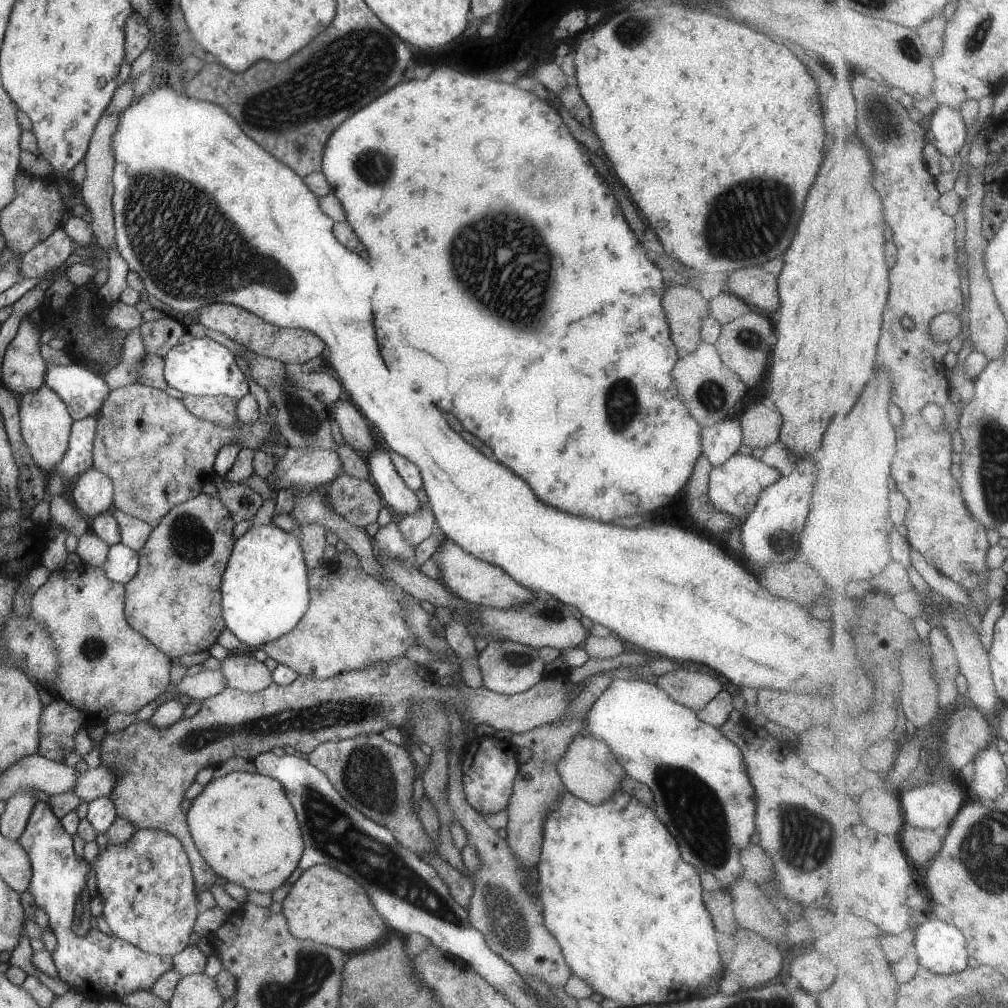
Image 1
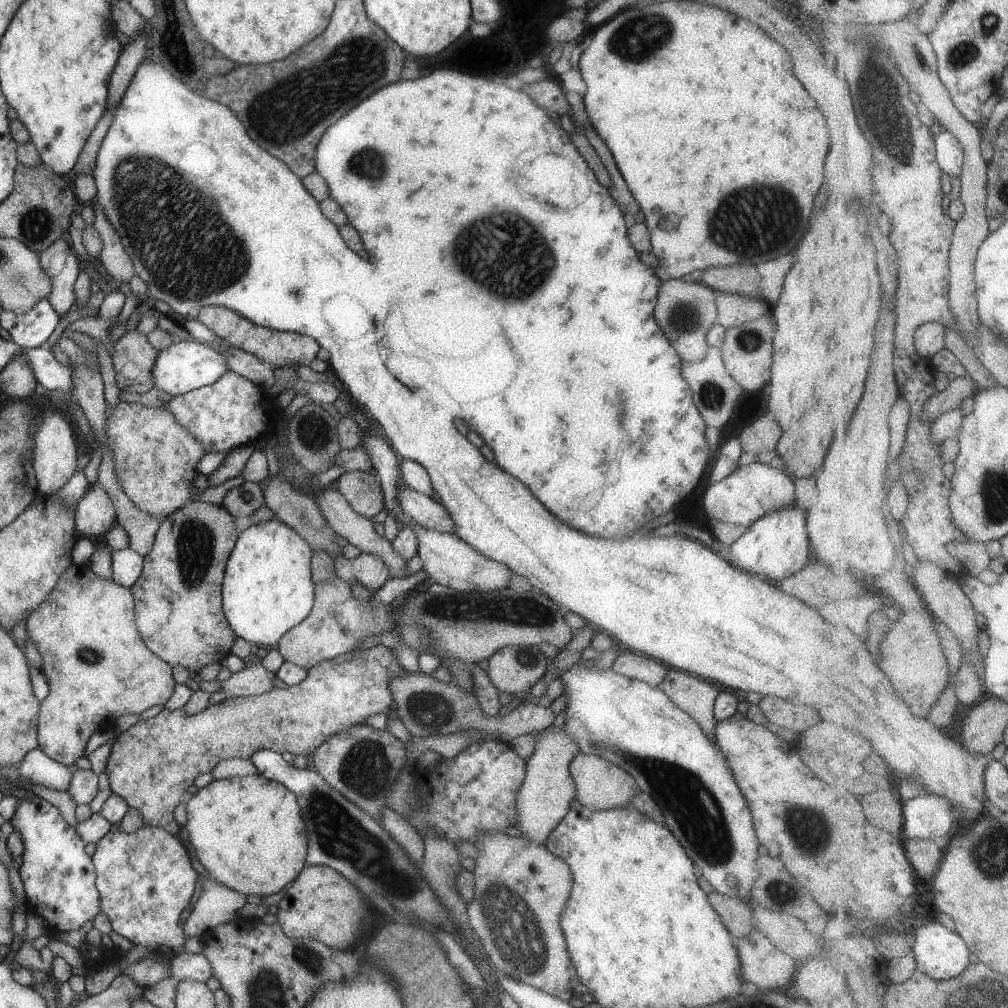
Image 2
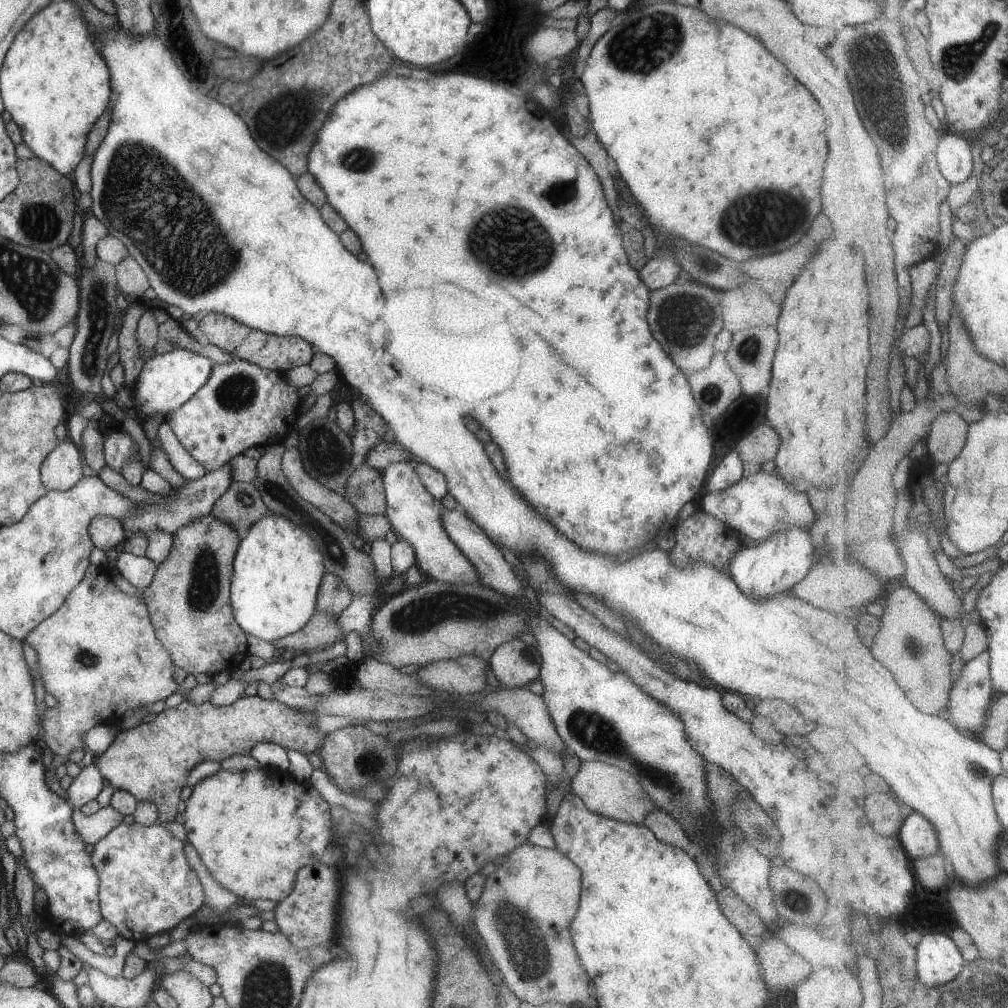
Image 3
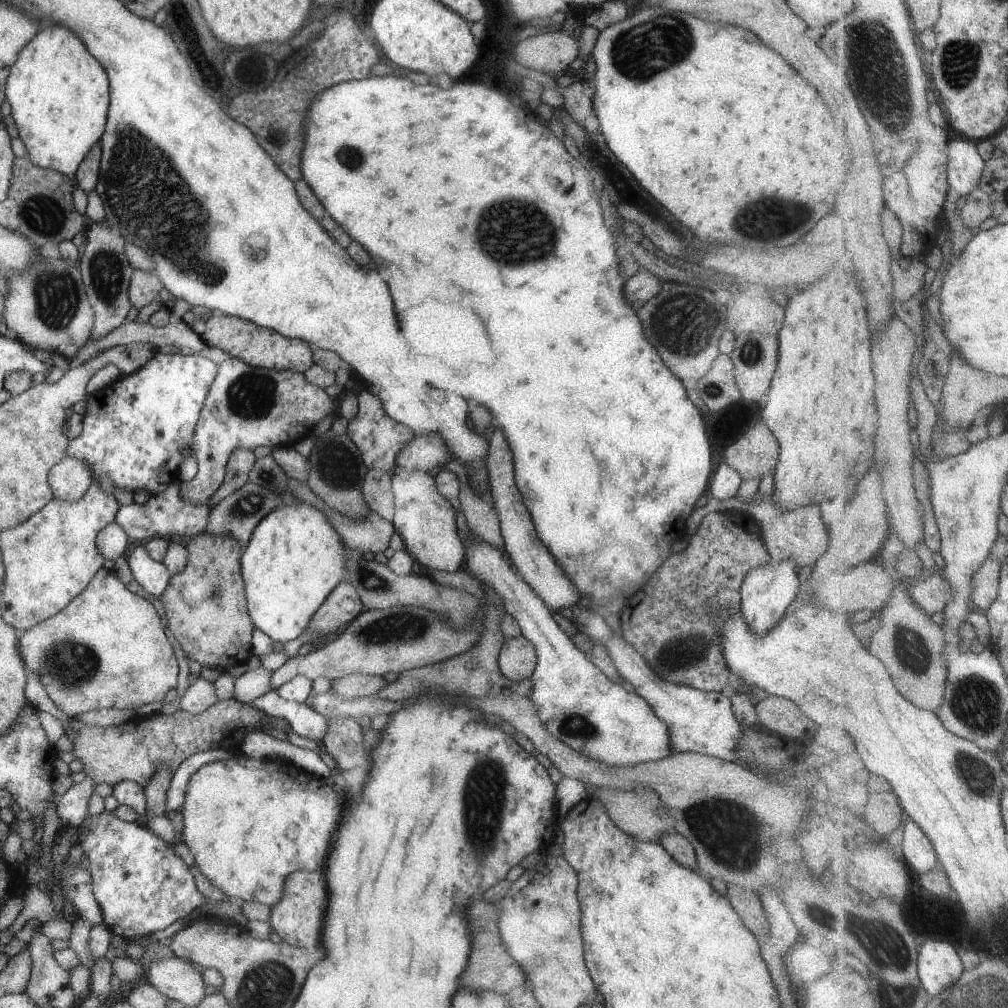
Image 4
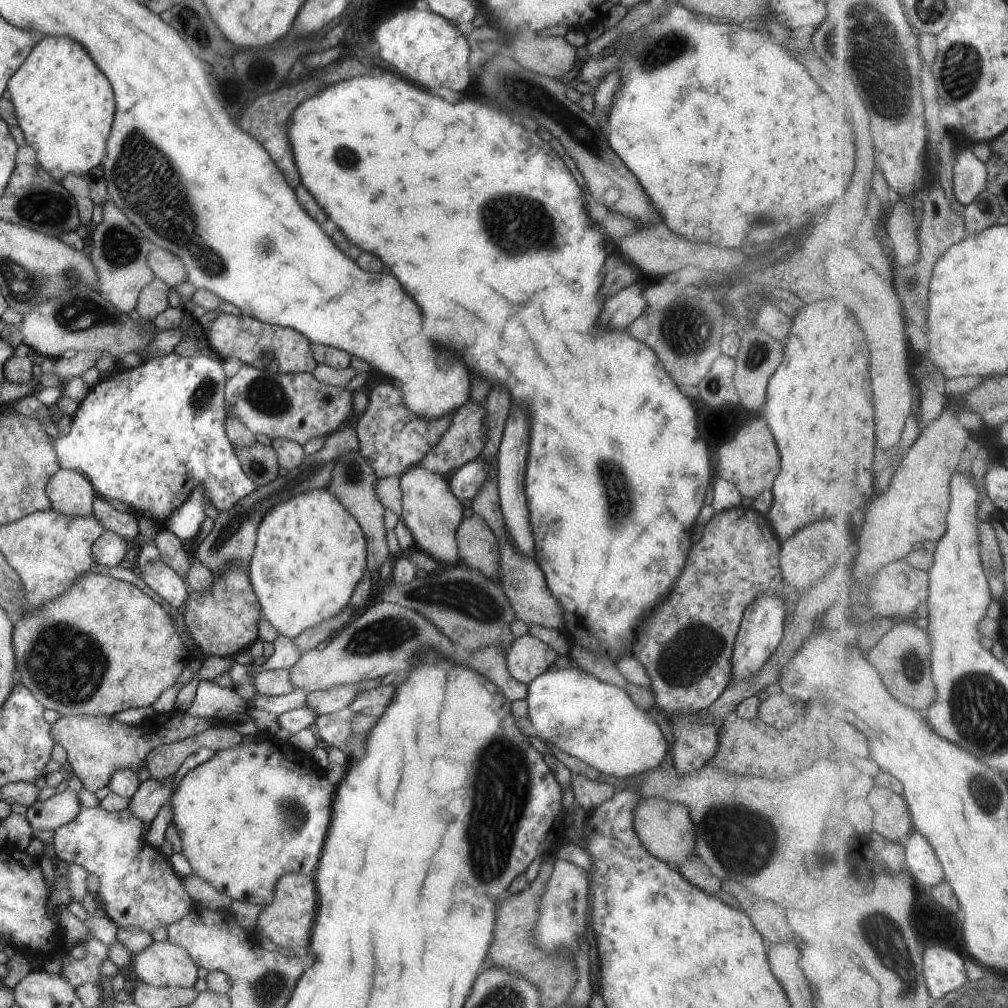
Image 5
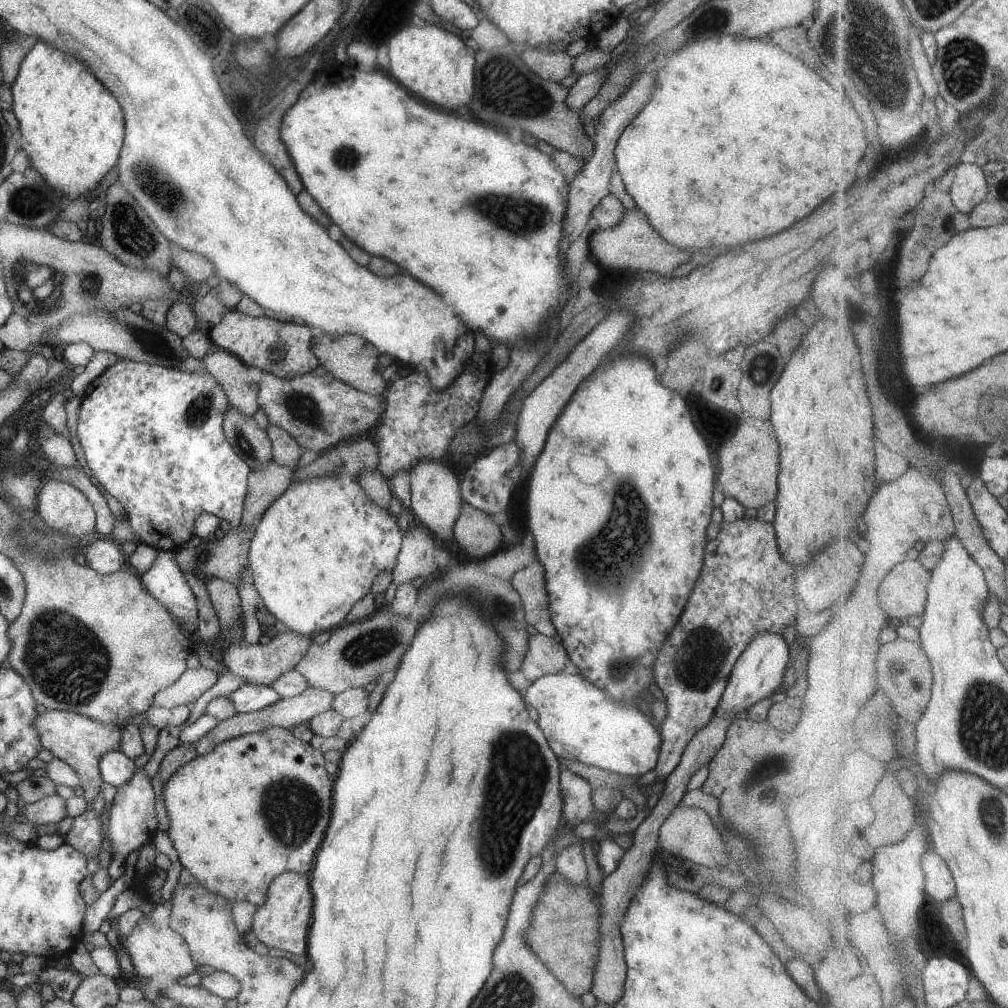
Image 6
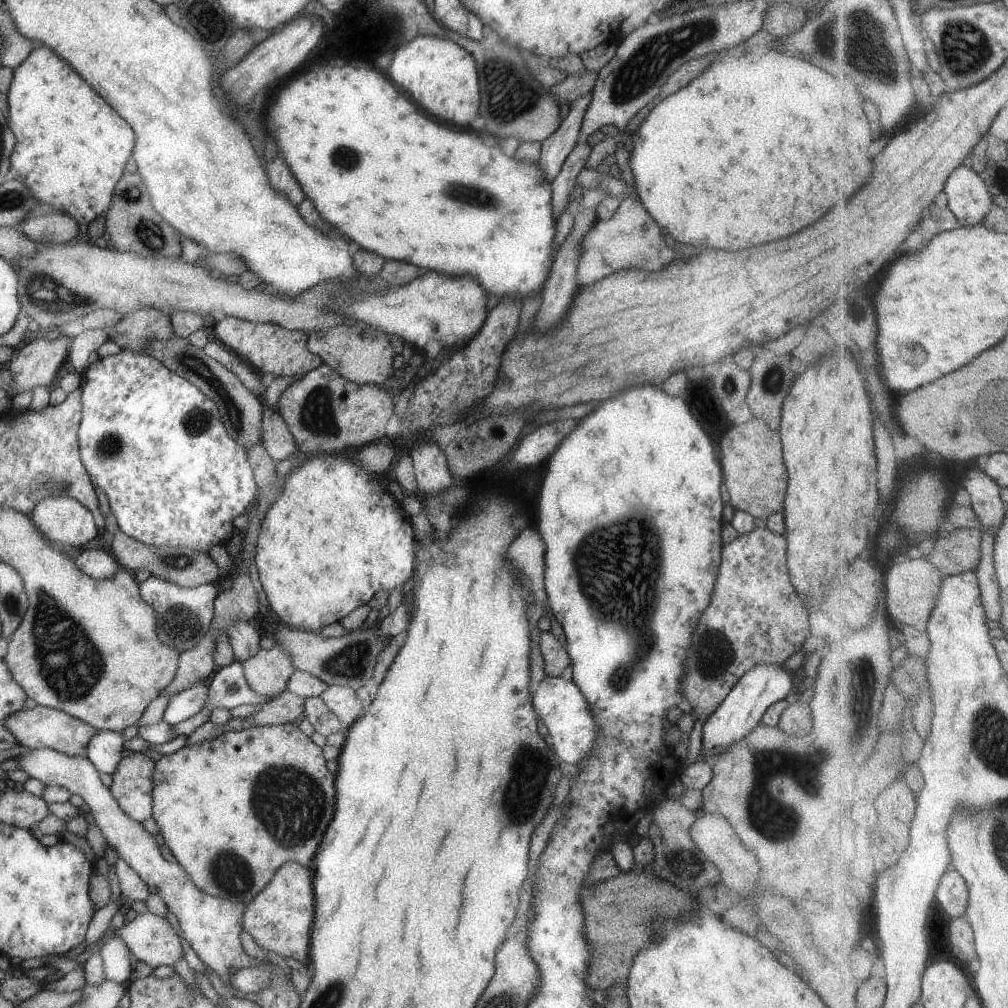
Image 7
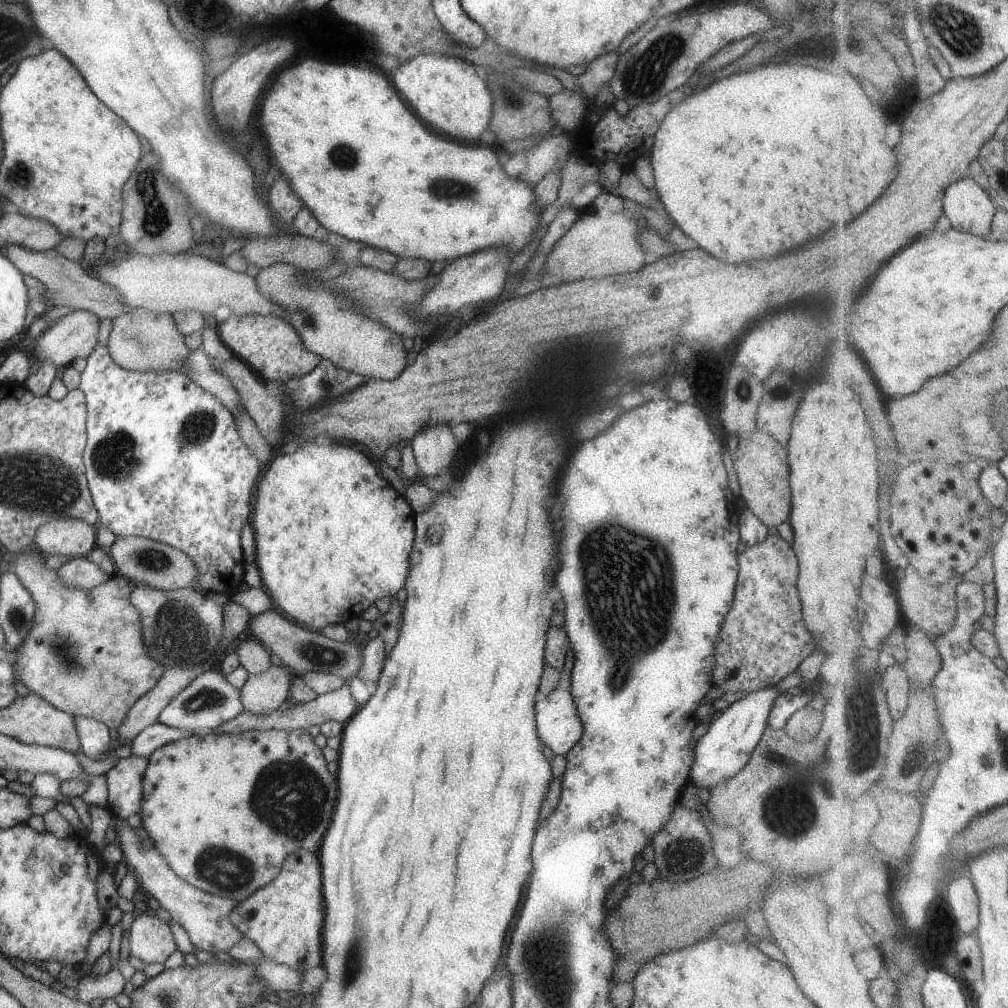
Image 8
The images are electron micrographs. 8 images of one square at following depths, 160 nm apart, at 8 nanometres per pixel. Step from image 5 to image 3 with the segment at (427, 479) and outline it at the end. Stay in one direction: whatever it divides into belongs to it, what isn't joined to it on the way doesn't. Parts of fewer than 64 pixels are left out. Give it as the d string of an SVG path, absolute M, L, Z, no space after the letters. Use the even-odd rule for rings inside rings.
M399 461L389 463L382 471L382 483L386 496L384 515L391 528L414 550L415 566L425 579L471 585L477 583L478 576L474 566L453 544L441 524L443 506L439 499L433 498L424 489L419 476L413 468L413 462Z

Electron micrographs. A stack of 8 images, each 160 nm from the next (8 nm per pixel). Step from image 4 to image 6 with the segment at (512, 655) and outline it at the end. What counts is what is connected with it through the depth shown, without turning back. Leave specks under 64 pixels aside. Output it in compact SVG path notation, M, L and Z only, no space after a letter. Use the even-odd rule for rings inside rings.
M541 633L528 636L528 649L520 670L528 680L536 681L540 676L559 672L568 654L562 643Z

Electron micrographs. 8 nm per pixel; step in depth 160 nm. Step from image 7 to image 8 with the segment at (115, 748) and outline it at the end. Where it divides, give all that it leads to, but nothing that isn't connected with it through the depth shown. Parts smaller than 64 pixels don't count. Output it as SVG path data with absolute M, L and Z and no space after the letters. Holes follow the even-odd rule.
M72 716L76 733L79 737L80 750L91 760L99 760L109 746L109 730L106 724L91 717Z

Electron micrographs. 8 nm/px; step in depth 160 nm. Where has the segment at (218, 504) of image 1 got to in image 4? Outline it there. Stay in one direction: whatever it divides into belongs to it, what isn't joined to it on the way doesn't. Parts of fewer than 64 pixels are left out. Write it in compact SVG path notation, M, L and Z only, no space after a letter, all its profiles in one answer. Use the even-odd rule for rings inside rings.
M198 533L185 546L187 562L182 571L171 575L159 600L165 627L173 633L185 656L200 666L221 671L245 663L251 655L254 626L248 616L240 556L243 546L225 535Z

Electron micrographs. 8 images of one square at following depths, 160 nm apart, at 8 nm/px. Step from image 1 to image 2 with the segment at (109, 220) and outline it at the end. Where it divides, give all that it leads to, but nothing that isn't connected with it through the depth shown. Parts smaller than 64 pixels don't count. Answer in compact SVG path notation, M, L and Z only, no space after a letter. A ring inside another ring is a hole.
M91 198L90 205L93 210L94 221L92 228L99 234L102 249L99 250L99 260L107 274L117 282L128 283L134 274L134 266L123 248L120 236L117 236L112 224L105 218L100 200Z

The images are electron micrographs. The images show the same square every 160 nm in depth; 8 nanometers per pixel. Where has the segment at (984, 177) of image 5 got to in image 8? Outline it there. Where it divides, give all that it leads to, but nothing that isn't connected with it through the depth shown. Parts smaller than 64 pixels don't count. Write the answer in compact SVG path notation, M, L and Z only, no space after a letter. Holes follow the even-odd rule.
M969 176L946 190L944 214L958 231L989 239L997 211L994 199Z

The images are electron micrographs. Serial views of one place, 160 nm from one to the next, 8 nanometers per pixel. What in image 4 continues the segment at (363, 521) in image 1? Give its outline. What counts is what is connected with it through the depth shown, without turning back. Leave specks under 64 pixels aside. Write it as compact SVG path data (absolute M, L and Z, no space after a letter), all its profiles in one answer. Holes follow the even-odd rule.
M368 469L363 477L361 492L368 508L391 523L394 515L394 504L390 477L390 473Z

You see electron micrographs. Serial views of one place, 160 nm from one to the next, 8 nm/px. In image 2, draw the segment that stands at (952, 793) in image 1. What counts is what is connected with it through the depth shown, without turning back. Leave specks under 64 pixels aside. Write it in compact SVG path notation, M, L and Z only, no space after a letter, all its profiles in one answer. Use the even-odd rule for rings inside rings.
M921 793L903 807L904 841L934 841L951 832L953 814L947 799Z

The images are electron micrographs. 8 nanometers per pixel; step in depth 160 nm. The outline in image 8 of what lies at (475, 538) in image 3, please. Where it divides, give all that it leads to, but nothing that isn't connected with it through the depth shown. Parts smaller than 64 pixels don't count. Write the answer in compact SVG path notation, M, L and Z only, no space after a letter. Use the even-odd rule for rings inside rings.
M555 687L545 698L535 702L537 736L556 754L565 754L581 738L582 722L570 690Z

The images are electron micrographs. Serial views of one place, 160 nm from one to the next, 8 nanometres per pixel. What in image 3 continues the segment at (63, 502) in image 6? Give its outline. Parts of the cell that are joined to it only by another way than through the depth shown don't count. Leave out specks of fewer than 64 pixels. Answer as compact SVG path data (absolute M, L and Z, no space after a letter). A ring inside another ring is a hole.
M68 438L59 441L43 459L39 472L48 491L66 491L83 477L79 449Z

